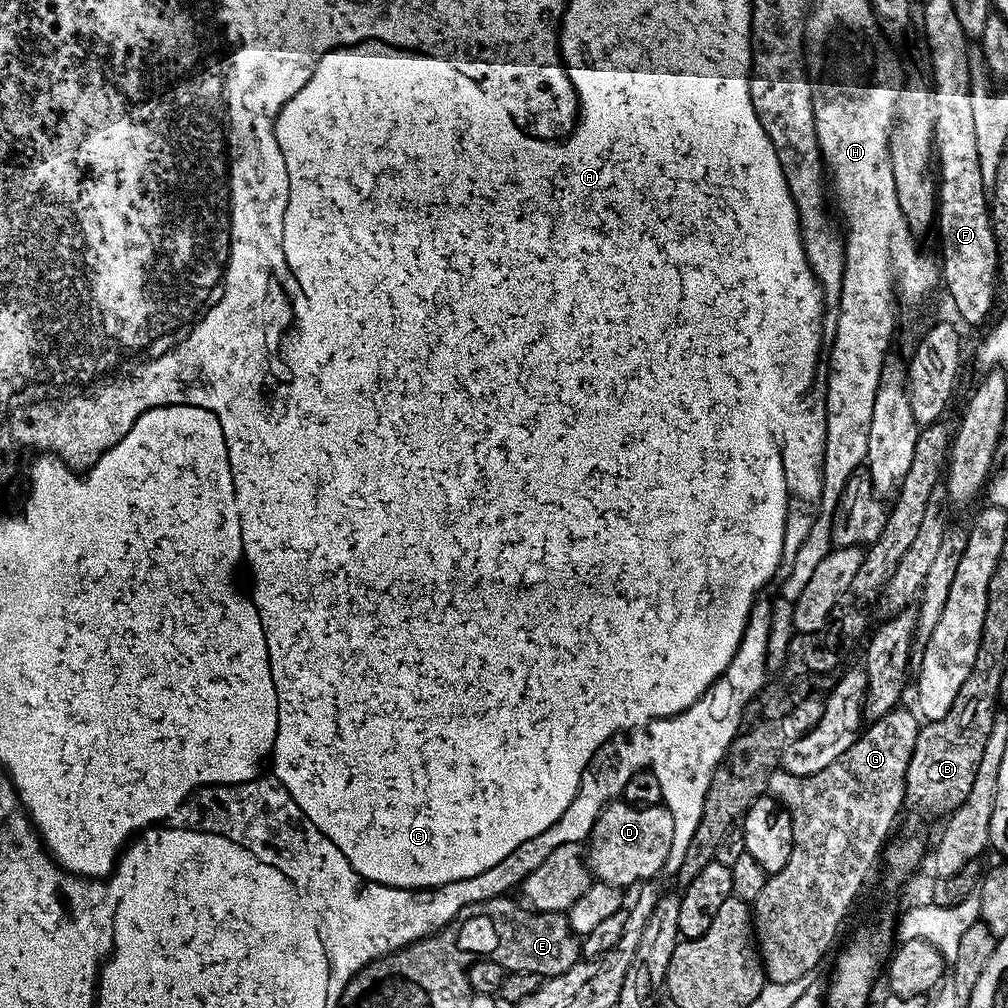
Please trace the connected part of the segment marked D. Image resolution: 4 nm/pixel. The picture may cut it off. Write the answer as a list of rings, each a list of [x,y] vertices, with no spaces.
[[[617,798],[606,804],[598,814],[586,841],[586,856],[599,883],[628,890],[631,884],[636,886],[641,882],[651,881],[656,878],[652,876],[664,872],[664,863],[673,842],[674,818],[671,808],[664,807],[663,803],[641,808]]]

